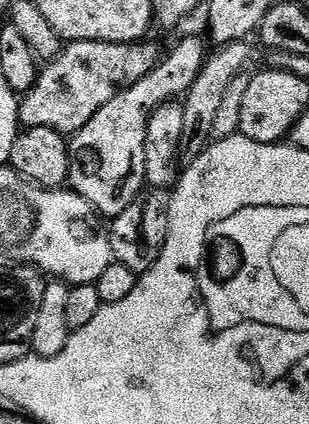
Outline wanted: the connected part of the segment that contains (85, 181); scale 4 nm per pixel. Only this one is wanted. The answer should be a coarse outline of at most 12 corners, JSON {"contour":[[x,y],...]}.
{"contour":[[178,42],[71,138],[70,188],[115,219],[145,192],[148,118],[204,67]]}

